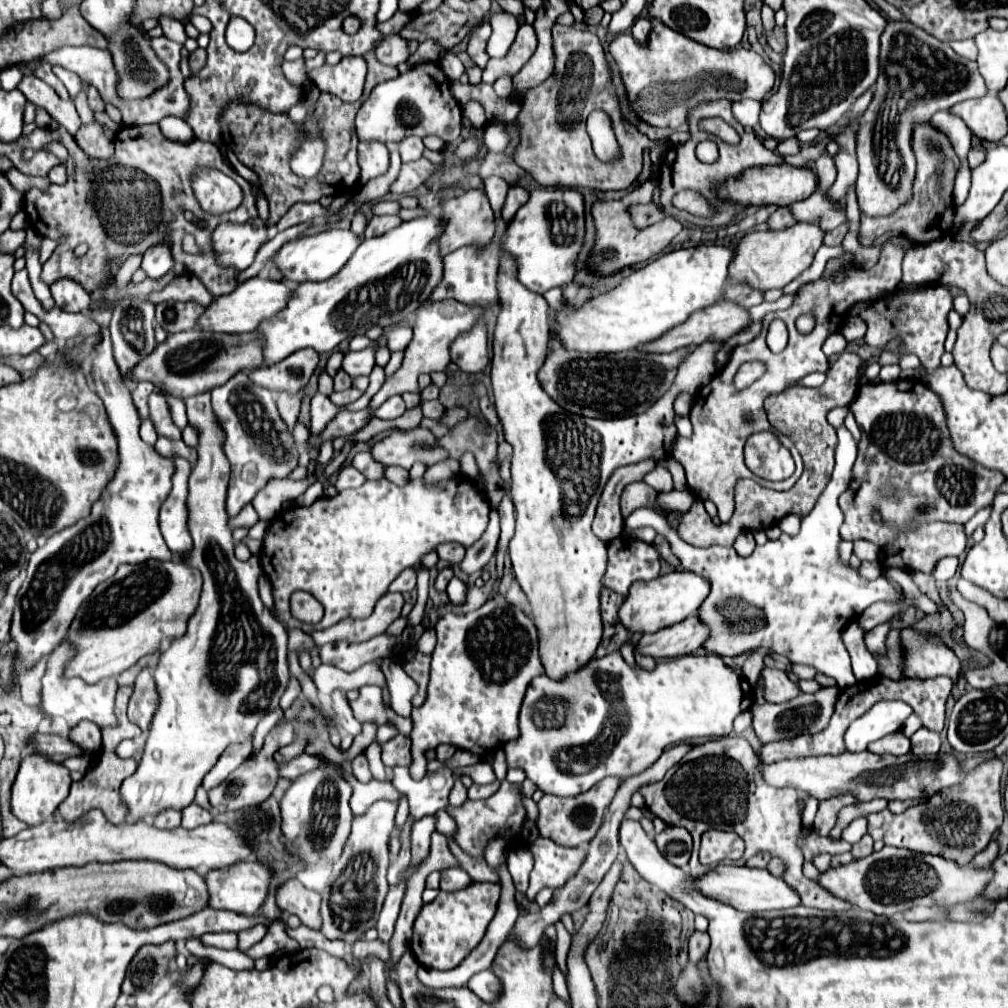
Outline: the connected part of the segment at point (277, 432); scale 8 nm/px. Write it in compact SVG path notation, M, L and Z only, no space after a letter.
M235 374L225 386L211 390L211 402L215 418L225 432L223 452L231 464L227 514L233 518L253 500L257 490L261 490L269 478L287 478L287 474L297 466L299 448L277 414L273 392L253 384L247 374Z

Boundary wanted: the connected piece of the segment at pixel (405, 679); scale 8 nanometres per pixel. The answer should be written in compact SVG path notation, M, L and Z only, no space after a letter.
M385 658L381 666L387 689L390 695L390 706L395 714L409 718L412 712L413 696L417 694L417 684L406 672L401 670L401 666L391 666L391 658Z

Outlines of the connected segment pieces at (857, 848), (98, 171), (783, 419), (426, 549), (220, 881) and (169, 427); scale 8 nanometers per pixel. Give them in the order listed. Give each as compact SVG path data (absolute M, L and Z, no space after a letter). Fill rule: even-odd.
M865 834L857 844L853 844L853 850L851 850L851 854L855 856L855 858L865 858L865 856L869 856L871 852L873 852L874 841L871 840L871 836L869 834Z
M157 124L125 126L119 138L117 152L119 154L109 160L97 160L87 156L73 140L67 160L67 182L63 186L49 184L47 190L31 188L25 194L25 214L31 222L31 228L37 234L57 242L53 256L43 264L41 280L45 284L53 284L59 278L73 278L91 294L95 290L101 290L129 256L143 256L151 246L165 242L171 248L173 260L183 264L187 272L197 276L205 284L213 300L233 292L237 286L237 270L233 266L219 266L211 234L221 222L245 224L251 218L255 220L259 216L251 184L223 160L215 144L197 138L189 142L169 140L163 136ZM197 164L217 168L231 176L243 188L245 202L237 210L223 216L205 214L197 206L197 200L193 198L193 190L189 186L189 174ZM185 234L195 236L197 246L203 250L201 256L181 250L181 238ZM81 242L85 242L89 250L85 256L79 258L75 256L75 248Z
M843 352L827 370L827 380L821 386L817 386L817 388L789 386L787 390L771 394L765 400L765 412L769 416L771 426L777 432L787 434L795 442L795 446L799 446L799 454L805 464L801 478L797 480L797 484L791 490L775 492L775 490L767 490L767 488L759 486L751 479L741 479L741 482L735 486L735 514L727 524L715 526L711 522L711 516L703 508L701 500L697 500L689 508L689 512L683 514L683 518L681 518L681 526L677 528L679 538L685 540L687 544L697 546L697 548L707 548L713 544L733 546L737 536L741 536L745 532L769 530L771 526L779 524L779 520L785 518L787 514L797 514L797 516L809 514L809 510L813 510L819 494L825 490L825 486L831 478L831 472L833 472L833 450L835 450L837 436L835 436L835 428L827 422L825 416L831 408L849 406L855 400L859 384L861 384L861 364L863 364L861 356L857 356L853 352Z
M451 476L435 484L427 484L423 478L409 480L405 486L397 486L387 478L369 480L361 488L339 492L335 498L319 498L309 508L293 508L291 512L279 512L267 530L263 550L259 554L265 576L273 586L277 616L287 628L325 630L343 618L365 618L373 612L375 602L387 592L389 584L409 566L417 566L421 558L435 552L439 544L459 542L471 546L487 528L489 500L475 480L469 480L469 494L461 492L463 476ZM297 590L313 594L325 608L325 616L319 624L305 624L293 618L289 610L289 596Z
M259 860L239 862L231 870L211 870L205 876L209 894L211 894L211 908L219 908L219 910L225 908L225 910L233 910L233 912L239 912L245 916L255 916L267 898L273 876L275 876L273 868Z
M159 392L149 394L149 418L153 420L153 426L159 436L165 436L169 440L179 440L181 430L169 422L169 406L165 406L165 398Z

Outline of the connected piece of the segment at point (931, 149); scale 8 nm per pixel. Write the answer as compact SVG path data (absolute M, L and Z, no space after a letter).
M931 122L919 124L913 130L913 152L917 158L919 166L919 176L915 178L913 184L913 202L905 206L905 210L897 210L893 218L861 218L861 232L859 232L859 244L861 246L871 246L879 236L887 234L887 230L899 230L901 236L905 236L913 244L931 244L941 236L931 236L933 232L947 234L951 232L953 226L953 216L955 216L955 206L953 206L953 186L957 172L961 168L961 160L947 138L941 130L937 130Z

